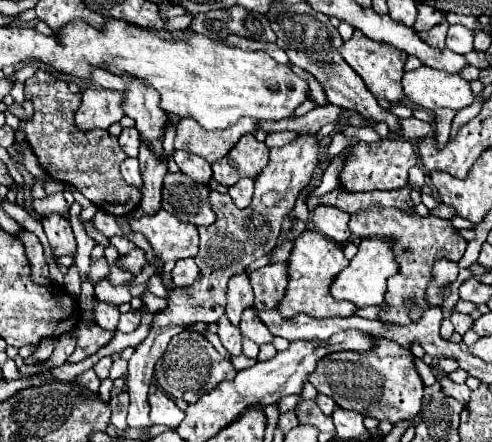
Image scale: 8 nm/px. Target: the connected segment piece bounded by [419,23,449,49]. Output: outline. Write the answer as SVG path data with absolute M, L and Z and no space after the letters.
M449 23L435 25L433 29L419 33L419 37L421 37L425 43L429 43L429 45L433 45L433 47L437 47L437 49L443 49L443 47L445 47L445 33L447 33L447 27L449 27Z

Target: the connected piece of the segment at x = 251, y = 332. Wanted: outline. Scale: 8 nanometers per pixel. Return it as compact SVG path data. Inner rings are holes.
M245 311L243 313L241 323L239 323L239 329L241 329L241 335L243 337L251 339L257 345L263 345L263 343L271 343L273 341L273 333L265 327L265 323L253 311Z

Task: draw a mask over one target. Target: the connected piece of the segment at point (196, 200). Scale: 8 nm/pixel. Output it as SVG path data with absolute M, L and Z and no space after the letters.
M179 173L179 179L165 179L161 193L161 207L173 213L179 221L193 225L211 225L215 221L215 213L209 207L207 185L195 183L187 175Z

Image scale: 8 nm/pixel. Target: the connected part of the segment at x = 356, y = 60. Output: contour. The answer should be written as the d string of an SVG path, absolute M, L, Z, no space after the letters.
M355 29L353 37L341 45L341 55L361 75L367 89L377 99L387 99L387 101L403 99L401 77L403 77L403 65L407 61L407 53L401 53L399 49L393 49L389 45L381 45L379 41L369 41L369 37L363 37L363 33L357 33Z

